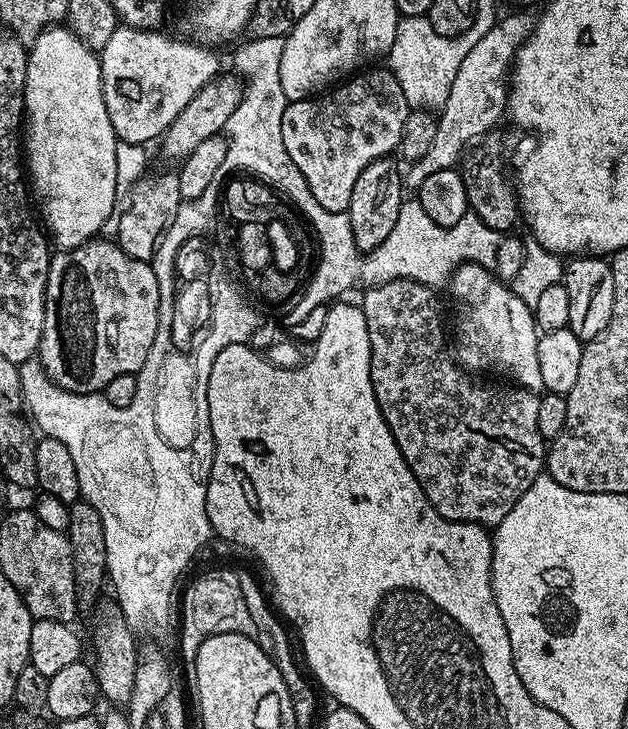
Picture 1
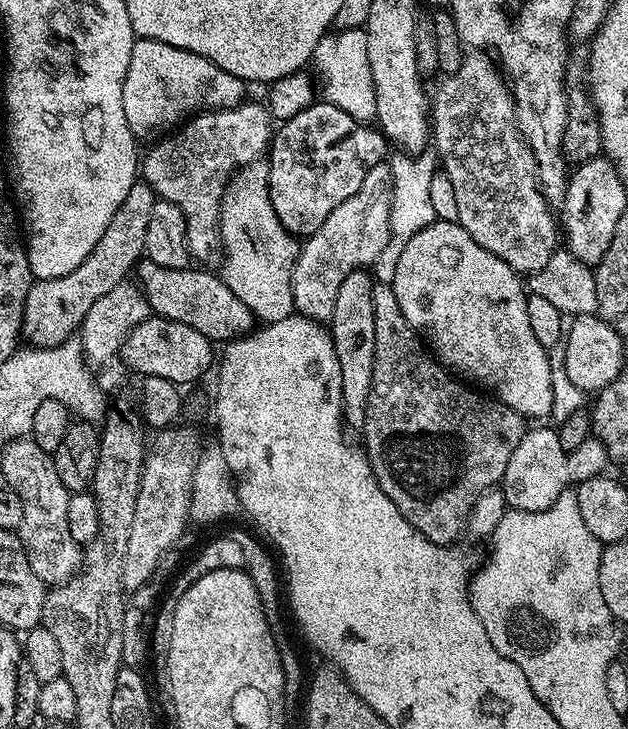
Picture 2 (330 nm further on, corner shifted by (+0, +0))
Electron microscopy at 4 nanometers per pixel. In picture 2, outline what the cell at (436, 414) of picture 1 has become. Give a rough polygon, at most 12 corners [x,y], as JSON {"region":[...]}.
{"region":[[373,283],[362,447],[451,545],[526,420],[430,355]]}

